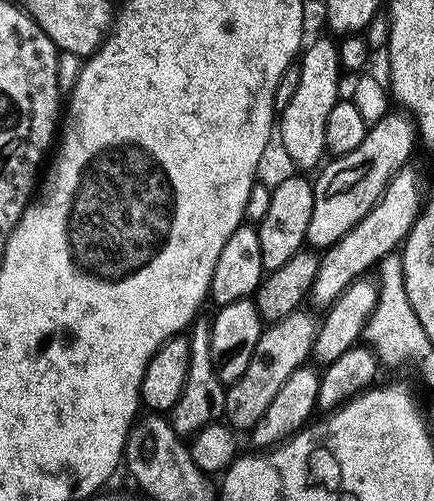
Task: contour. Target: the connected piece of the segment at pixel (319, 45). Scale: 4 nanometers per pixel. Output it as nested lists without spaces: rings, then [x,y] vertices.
[[[331,37],[328,38],[316,38],[313,42],[311,39],[303,47],[298,58],[301,74],[298,88],[286,108],[278,114],[278,142],[280,138],[285,156],[296,165],[293,167],[304,172],[308,172],[311,166],[319,167],[320,157],[325,157],[326,116],[330,116],[330,108],[334,108],[341,97],[340,47]]]

